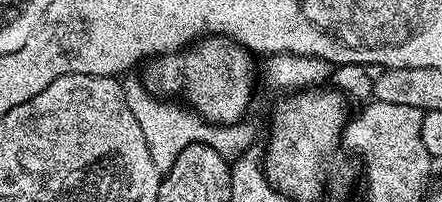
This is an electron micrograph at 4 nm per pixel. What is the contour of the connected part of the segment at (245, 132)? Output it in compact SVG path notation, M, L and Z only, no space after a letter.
M129 73L120 80L123 93L127 97L127 106L135 121L139 121L139 129L143 129L143 137L147 141L147 149L151 152L151 161L155 169L162 173L169 171L175 165L175 159L189 145L202 143L210 149L215 149L219 157L230 161L243 157L247 149L258 142L257 131L249 121L239 123L208 123L196 111L177 101L170 101L162 96L154 95L145 87L144 78Z

